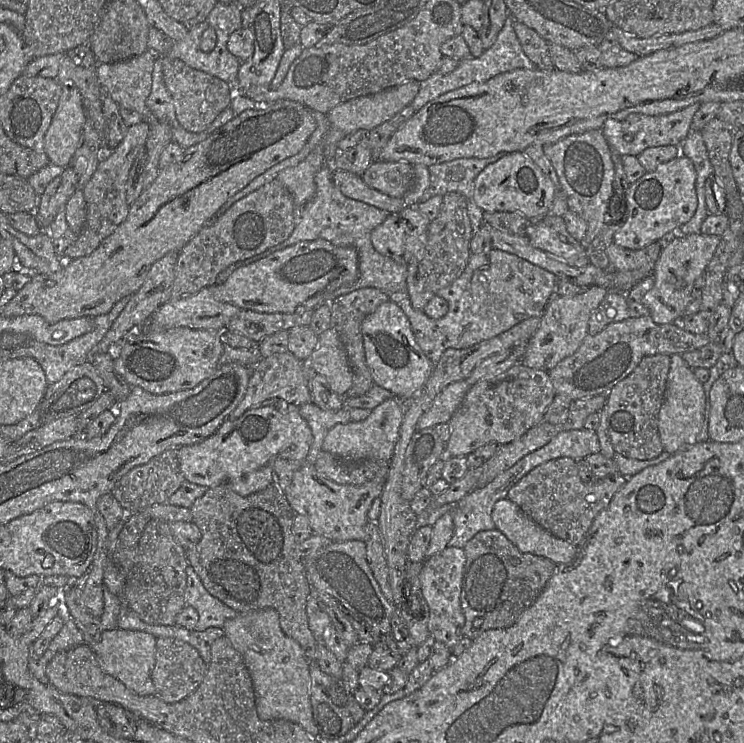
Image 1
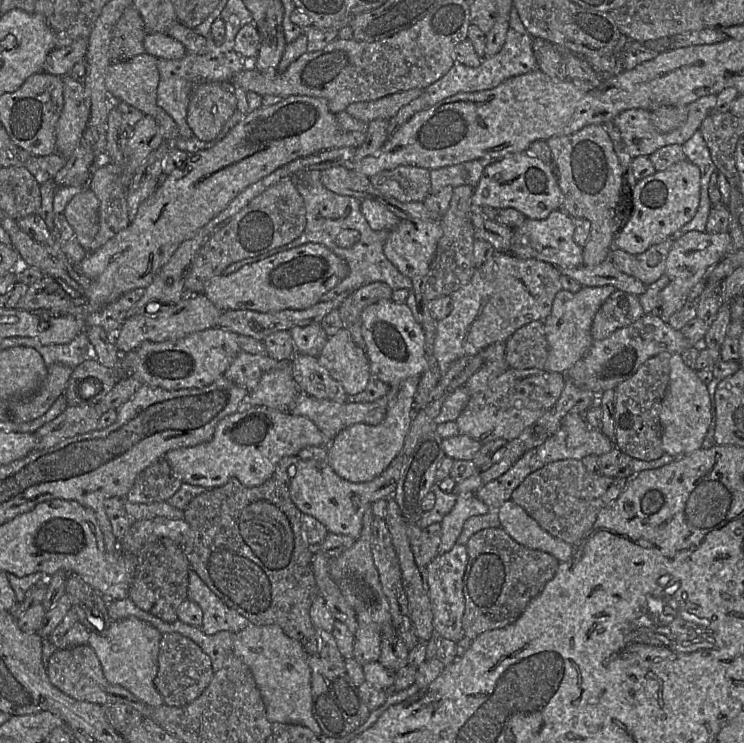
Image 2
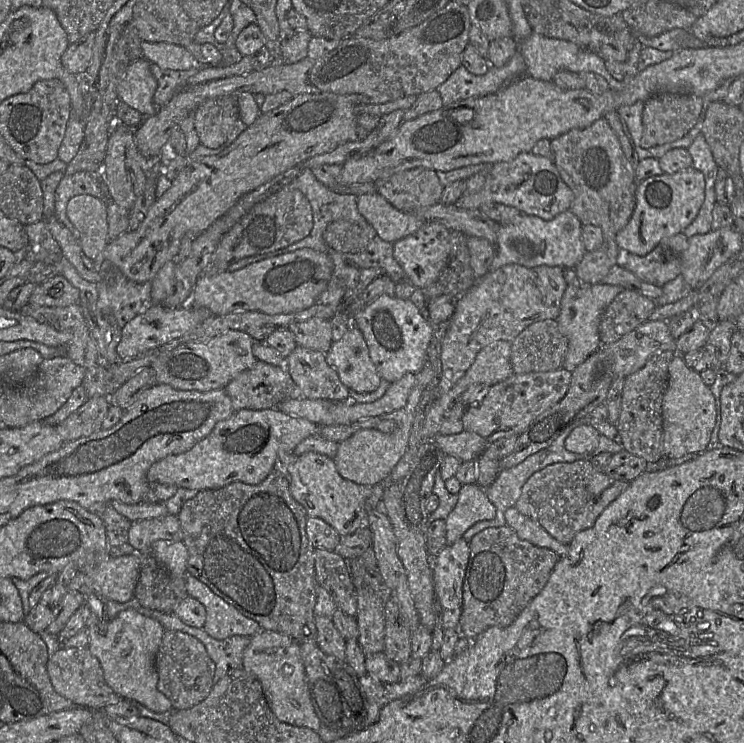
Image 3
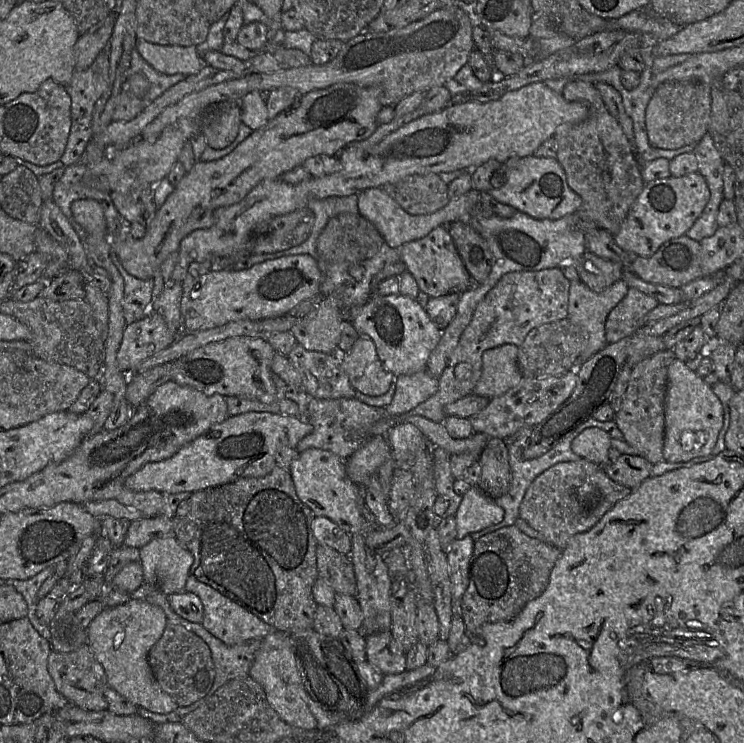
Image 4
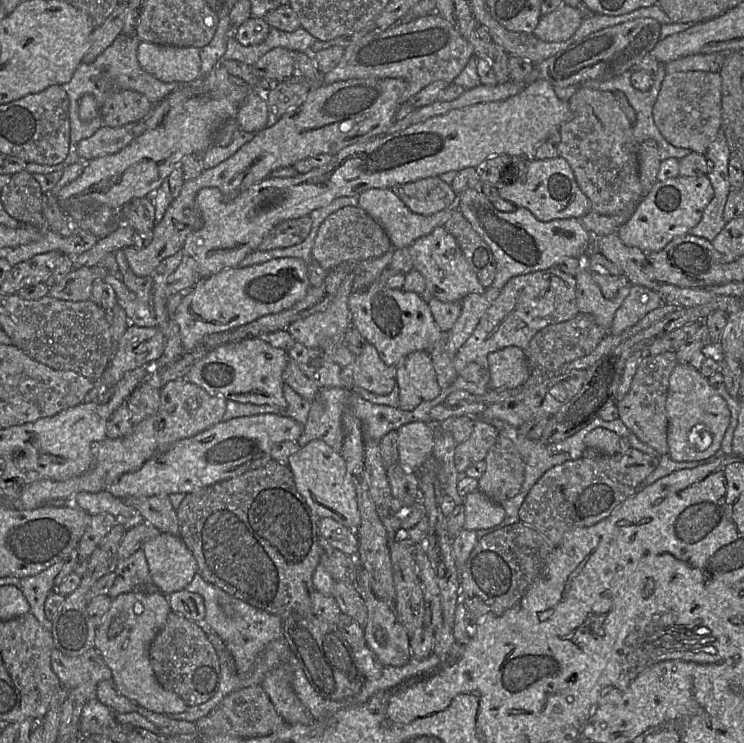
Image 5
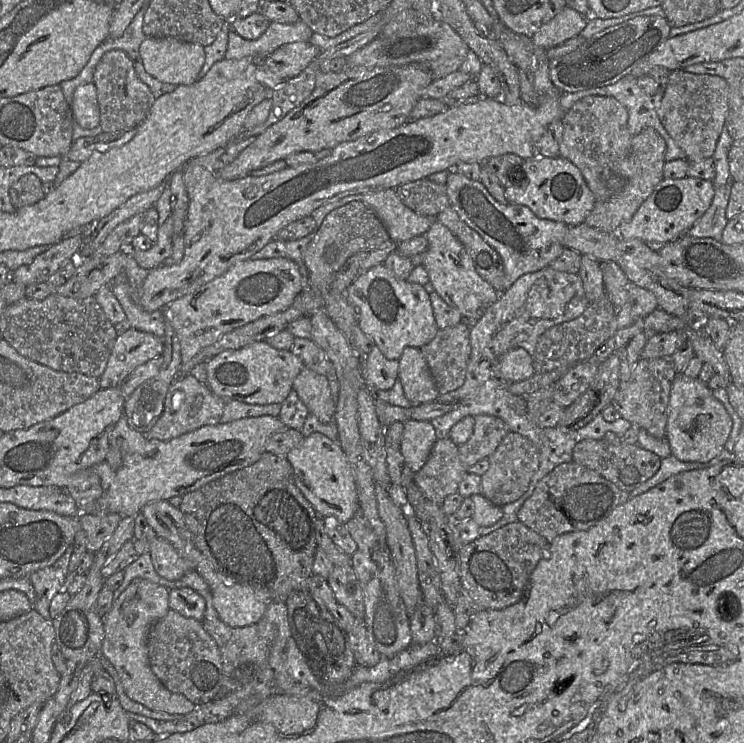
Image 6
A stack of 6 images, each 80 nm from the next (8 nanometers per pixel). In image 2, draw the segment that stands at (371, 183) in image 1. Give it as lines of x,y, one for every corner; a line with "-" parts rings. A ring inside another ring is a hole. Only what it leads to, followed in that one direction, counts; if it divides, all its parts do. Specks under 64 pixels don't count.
401,165
369,177
372,185
387,197
400,202
423,202
431,195
430,170

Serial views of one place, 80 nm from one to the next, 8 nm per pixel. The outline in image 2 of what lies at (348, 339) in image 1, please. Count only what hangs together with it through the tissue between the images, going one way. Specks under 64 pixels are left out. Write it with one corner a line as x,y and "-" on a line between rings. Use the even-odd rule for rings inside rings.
372,282
351,293
340,305
338,312
343,329
349,331
356,345
365,349
361,331
361,315
366,307
382,299
392,299
393,290
383,282

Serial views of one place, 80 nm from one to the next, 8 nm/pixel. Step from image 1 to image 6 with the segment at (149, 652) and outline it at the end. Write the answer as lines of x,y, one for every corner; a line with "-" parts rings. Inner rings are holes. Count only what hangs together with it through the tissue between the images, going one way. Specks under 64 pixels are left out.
141,578
134,579
119,597
113,601
111,609
103,617
105,636
102,643
101,656
106,658
116,669
125,693
129,698
150,710
186,715
192,712
196,705
184,695
168,690
154,674
148,657
149,632
155,622
161,619
169,609
169,589
167,587

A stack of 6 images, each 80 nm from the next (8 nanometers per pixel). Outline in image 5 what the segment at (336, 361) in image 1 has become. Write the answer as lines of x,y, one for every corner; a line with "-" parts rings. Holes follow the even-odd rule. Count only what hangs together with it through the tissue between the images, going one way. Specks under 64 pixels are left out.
367,342
353,364
354,387
378,395
389,394
396,383
397,366
386,365
376,347

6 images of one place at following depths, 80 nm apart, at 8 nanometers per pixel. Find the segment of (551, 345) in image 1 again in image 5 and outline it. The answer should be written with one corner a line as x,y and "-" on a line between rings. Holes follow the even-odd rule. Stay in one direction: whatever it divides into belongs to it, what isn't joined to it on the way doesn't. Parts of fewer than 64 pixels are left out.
583,262
575,278
576,303
579,313
591,315
597,325
609,332
614,315
628,296
632,285
621,288
615,298
609,300
602,295

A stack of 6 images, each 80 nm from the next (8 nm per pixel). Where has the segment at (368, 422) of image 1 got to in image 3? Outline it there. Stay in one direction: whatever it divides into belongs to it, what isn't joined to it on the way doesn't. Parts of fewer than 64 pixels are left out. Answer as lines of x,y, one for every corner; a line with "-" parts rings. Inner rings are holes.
428,360
423,369
415,374
415,385
411,390
404,420
398,423
398,427
389,434
377,429
362,429
354,433
348,439
338,443
338,450
333,457
339,474
352,482
366,486
376,486
389,476
395,465
408,449
409,436
415,418
415,409
420,401
424,388
434,378
434,371
429,366

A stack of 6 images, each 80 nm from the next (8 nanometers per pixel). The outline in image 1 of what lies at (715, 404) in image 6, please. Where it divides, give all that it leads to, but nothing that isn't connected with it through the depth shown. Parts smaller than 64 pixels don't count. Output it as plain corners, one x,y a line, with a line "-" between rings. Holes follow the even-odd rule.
671,355
664,402
658,415
658,431
665,452
674,455
697,443
705,410
706,398
703,384
696,378
694,369
687,365
682,355

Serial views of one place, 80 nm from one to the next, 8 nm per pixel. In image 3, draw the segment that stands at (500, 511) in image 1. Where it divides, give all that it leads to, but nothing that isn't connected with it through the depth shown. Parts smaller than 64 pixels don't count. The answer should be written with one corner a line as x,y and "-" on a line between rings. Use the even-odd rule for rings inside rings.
511,507
505,512
505,520
507,526
514,530
521,540
537,547
550,549
561,558
568,553
569,545
558,542
539,524
519,513
516,507

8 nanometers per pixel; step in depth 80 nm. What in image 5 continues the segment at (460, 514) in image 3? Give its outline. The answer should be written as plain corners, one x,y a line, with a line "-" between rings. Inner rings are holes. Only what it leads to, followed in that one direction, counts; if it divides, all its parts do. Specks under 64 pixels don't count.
479,490
467,494
463,499
465,507
465,530
481,530
500,524
506,515
505,509

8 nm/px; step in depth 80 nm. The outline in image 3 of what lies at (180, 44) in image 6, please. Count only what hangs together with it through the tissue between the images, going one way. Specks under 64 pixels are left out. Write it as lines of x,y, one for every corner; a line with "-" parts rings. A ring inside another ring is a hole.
141,40
140,46
143,57
163,70
189,70
199,65
195,57
181,45

